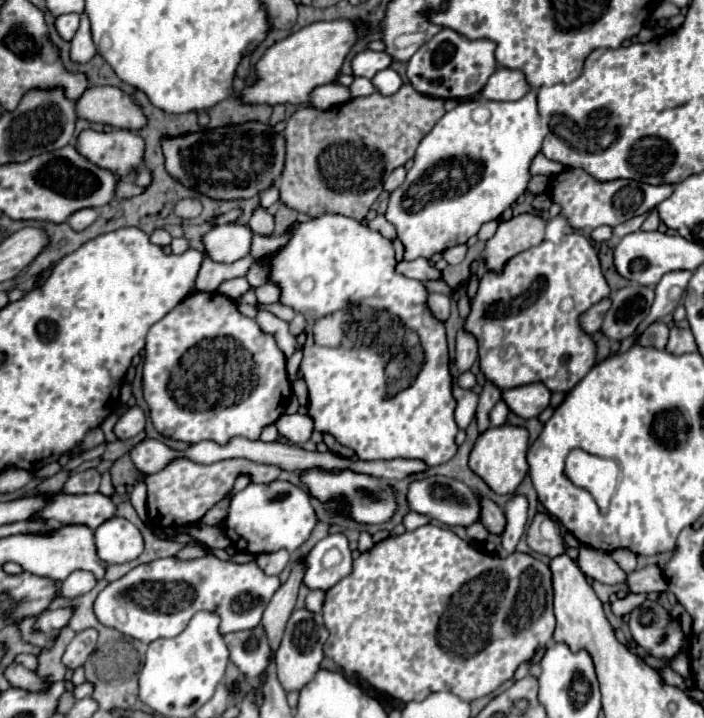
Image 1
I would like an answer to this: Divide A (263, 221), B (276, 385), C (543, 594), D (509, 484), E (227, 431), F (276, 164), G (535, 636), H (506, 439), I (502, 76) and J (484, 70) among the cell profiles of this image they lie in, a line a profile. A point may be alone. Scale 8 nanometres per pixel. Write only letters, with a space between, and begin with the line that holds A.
A
B E
C G
D H
F
I
J

